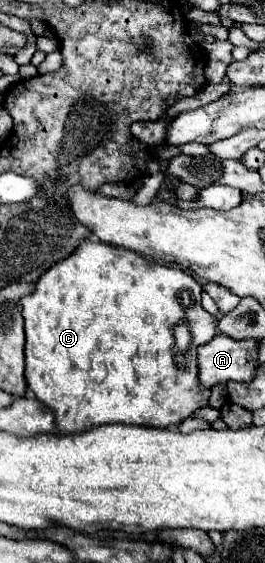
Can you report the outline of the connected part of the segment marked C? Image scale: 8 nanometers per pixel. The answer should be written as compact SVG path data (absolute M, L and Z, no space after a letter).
M86 241L86 245L82 245L82 249L78 249L78 253L74 253L74 257L66 257L66 261L60 261L58 265L50 267L40 277L40 281L36 283L36 291L22 299L22 305L24 305L22 315L24 315L24 329L26 329L26 347L24 347L26 369L24 369L24 377L26 377L26 383L28 383L30 391L36 395L36 399L40 403L44 403L48 409L52 409L54 425L58 427L56 431L58 433L82 433L90 427L106 425L106 423L134 423L134 425L142 425L142 427L166 429L166 427L172 427L172 425L180 425L196 409L206 407L208 397L210 397L210 389L206 389L198 383L196 349L198 349L198 345L208 343L216 335L218 319L214 319L200 305L200 295L202 295L202 287L188 273L184 273L176 267L166 267L166 265L158 265L158 263L138 267L134 253L128 253L122 247L110 247L106 243Z

